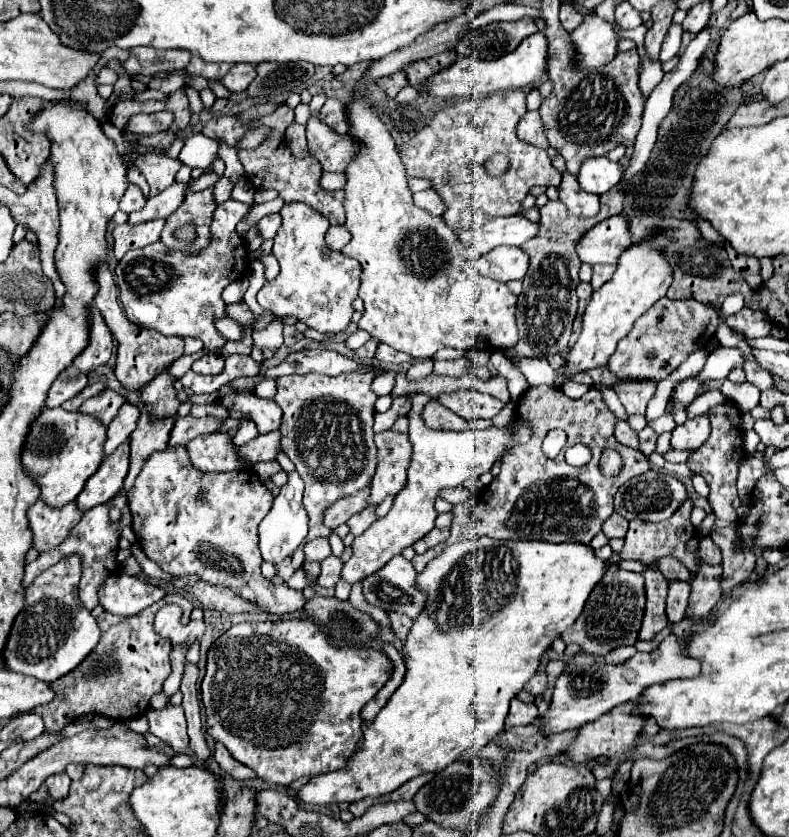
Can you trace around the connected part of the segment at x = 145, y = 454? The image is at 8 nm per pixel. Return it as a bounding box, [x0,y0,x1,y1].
[124,391,176,491]

